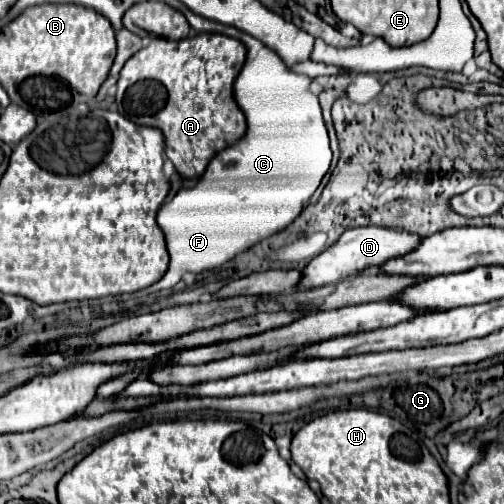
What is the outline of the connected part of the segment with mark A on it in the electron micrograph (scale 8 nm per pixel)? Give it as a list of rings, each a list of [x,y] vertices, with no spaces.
[[[195,34],[195,36],[189,36],[189,38],[177,40],[177,42],[165,40],[165,38],[153,38],[147,48],[141,48],[137,54],[133,54],[133,58],[129,58],[129,60],[125,62],[125,66],[123,66],[121,74],[119,74],[119,82],[117,82],[117,96],[115,96],[117,110],[119,110],[121,116],[129,118],[131,122],[135,122],[135,124],[139,124],[139,126],[159,128],[159,130],[163,132],[163,136],[165,136],[165,154],[167,154],[167,158],[173,162],[175,170],[177,170],[183,178],[199,178],[199,176],[205,172],[207,164],[211,162],[211,158],[213,158],[215,154],[219,154],[221,150],[225,150],[227,146],[231,146],[233,142],[237,142],[239,138],[245,136],[247,122],[245,122],[243,112],[239,110],[239,106],[237,106],[235,100],[233,100],[233,82],[235,82],[237,74],[241,72],[241,68],[243,68],[243,64],[245,64],[245,54],[247,54],[247,50],[245,50],[245,46],[243,46],[239,40],[229,38],[229,36],[223,36],[223,34]]]

